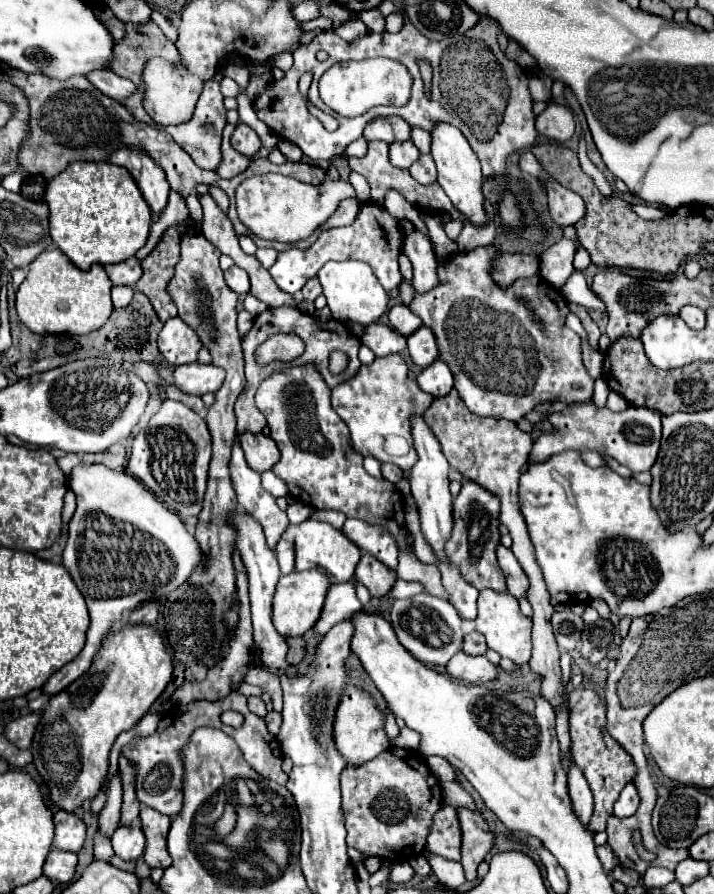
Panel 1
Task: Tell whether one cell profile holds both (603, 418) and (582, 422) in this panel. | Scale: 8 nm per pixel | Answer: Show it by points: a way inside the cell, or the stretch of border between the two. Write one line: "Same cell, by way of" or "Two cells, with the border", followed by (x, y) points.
Same cell, by way of (593, 423)

